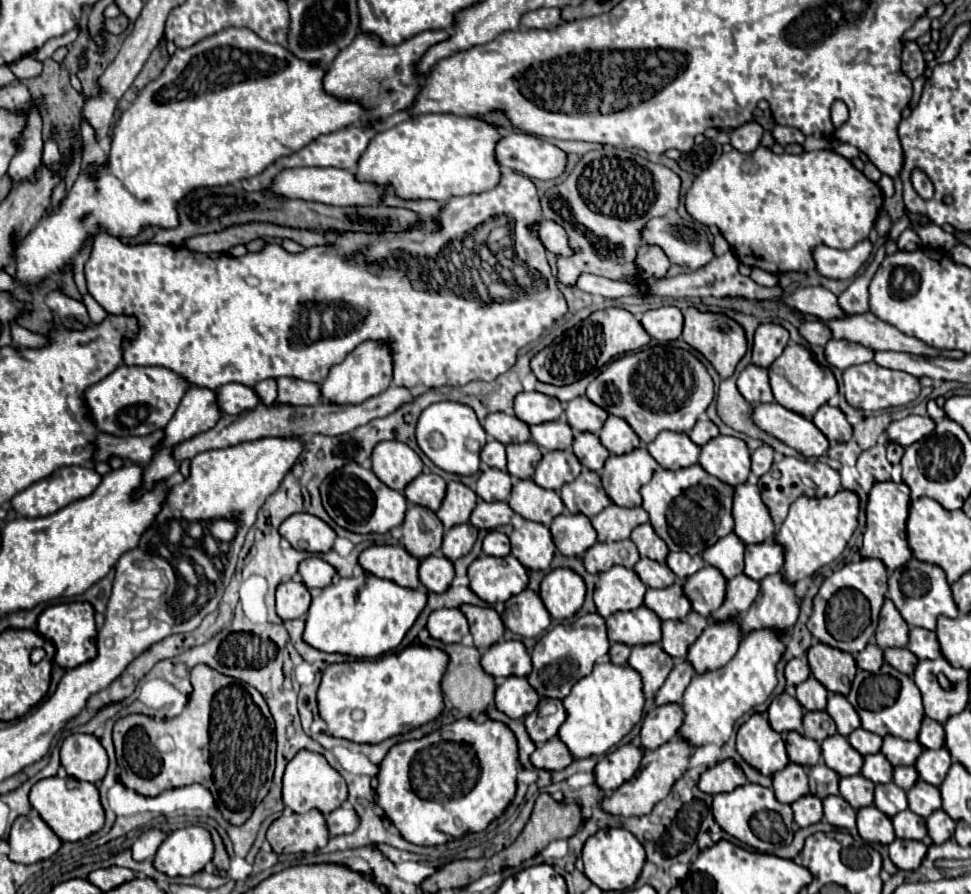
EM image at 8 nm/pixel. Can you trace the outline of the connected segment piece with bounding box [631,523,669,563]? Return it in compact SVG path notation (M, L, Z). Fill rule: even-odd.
M649 523L635 527L631 533L631 541L637 545L641 557L649 557L649 559L659 561L659 563L663 563L667 553L669 553L665 541L655 535L655 531Z

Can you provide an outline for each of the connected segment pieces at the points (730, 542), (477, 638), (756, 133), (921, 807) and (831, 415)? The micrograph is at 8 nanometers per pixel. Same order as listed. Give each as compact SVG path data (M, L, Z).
M731 533L725 539L719 539L713 547L709 547L703 553L703 559L711 567L719 569L721 575L729 581L739 573L743 573L743 553L745 553L745 545L739 541L735 533Z
M461 605L461 613L469 621L469 631L473 635L473 645L479 647L491 647L495 645L503 633L503 621L499 613L491 607L475 607L475 605Z
M745 123L731 133L731 145L741 153L751 153L761 145L763 127L757 123Z
M921 779L907 791L907 801L909 801L909 809L923 819L929 817L933 811L941 809L939 789Z
M823 405L813 415L813 425L829 439L829 443L847 443L853 433L845 415L831 405Z

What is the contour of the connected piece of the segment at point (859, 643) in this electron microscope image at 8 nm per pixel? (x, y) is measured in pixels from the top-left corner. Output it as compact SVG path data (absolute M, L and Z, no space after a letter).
M861 559L847 563L823 581L819 593L813 599L813 613L807 621L807 629L821 643L855 655L873 639L885 593L887 567L879 559Z

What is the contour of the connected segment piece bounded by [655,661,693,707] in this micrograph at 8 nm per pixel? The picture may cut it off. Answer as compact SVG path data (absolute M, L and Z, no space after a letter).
M685 661L677 663L673 667L673 671L669 673L669 677L665 679L663 687L657 691L655 705L659 707L659 705L667 705L667 703L679 703L691 677L693 677L693 669Z

